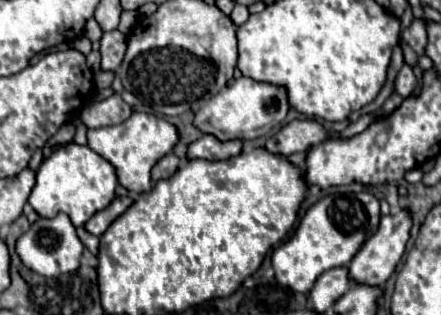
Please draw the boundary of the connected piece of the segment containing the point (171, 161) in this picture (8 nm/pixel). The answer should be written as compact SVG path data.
M173 153L165 155L151 171L151 179L153 181L159 181L159 179L165 179L165 177L171 177L175 171L179 169L179 157L175 157Z

